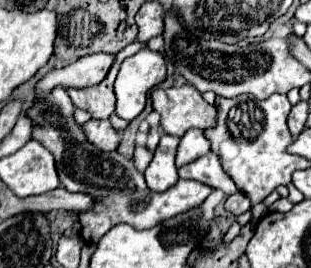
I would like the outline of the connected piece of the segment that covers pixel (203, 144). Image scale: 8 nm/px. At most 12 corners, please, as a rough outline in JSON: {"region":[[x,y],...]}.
{"region":[[189,129],[177,149],[177,167],[211,151],[203,131]]}

